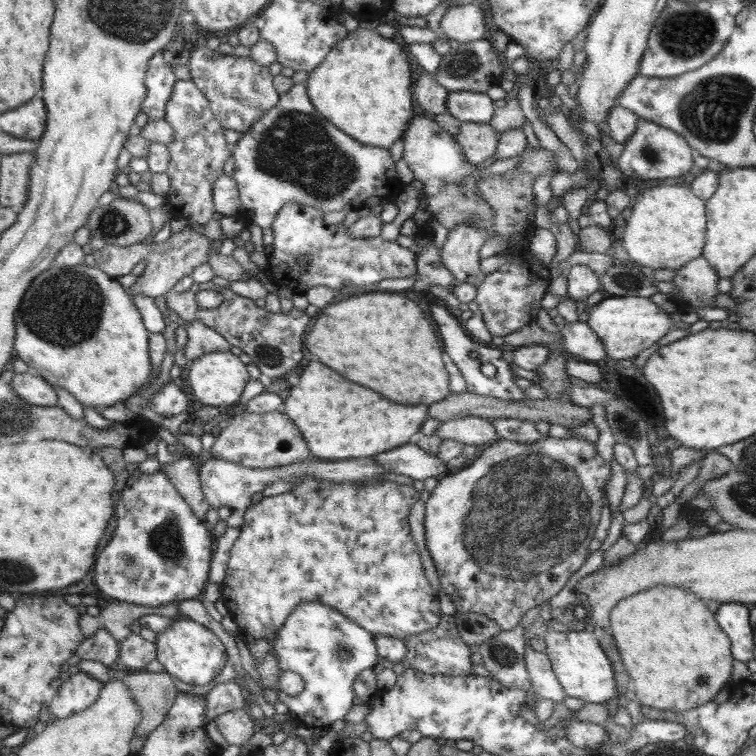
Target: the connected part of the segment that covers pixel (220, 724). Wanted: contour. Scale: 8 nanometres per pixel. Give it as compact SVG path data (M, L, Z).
M247 707L224 712L216 716L214 722L228 744L242 746L249 742L254 734L254 718L250 716Z

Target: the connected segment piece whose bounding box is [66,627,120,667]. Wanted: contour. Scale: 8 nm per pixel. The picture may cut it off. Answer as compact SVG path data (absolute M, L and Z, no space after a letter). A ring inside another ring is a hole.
M100 627L91 638L84 638L74 655L66 661L67 666L80 663L83 660L95 660L110 667L119 657L119 642L109 630Z

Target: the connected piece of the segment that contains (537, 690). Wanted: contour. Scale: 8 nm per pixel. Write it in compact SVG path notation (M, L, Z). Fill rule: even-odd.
M525 642L524 664L532 682L530 685L532 692L544 700L564 702L567 694L558 682L546 653L534 650L532 645Z

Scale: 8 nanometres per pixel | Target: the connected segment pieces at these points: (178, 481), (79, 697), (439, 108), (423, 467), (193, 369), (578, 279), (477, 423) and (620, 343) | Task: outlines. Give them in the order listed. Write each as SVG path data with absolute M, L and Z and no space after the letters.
M183 454L179 460L164 464L161 470L176 487L194 514L206 523L206 511L211 506L202 492L198 464L198 460L188 454Z
M82 672L66 674L58 693L49 703L48 709L56 719L65 719L88 708L98 698L102 681Z
M423 72L418 82L412 86L413 100L431 117L437 114L446 114L446 96L449 92L439 86L432 75Z
M410 442L372 456L376 459L386 472L405 474L413 480L426 480L426 478L439 478L447 473L446 462L442 461L438 455L426 452Z
M231 351L210 352L193 360L188 365L184 377L190 383L192 394L204 405L208 406L237 406L242 396L244 386L251 379L247 365L241 362L239 356Z
M576 265L570 267L567 275L567 297L579 303L581 309L587 309L586 302L600 288L600 273L590 270L588 266Z
M466 416L463 418L448 420L438 426L434 433L444 439L454 439L464 444L496 444L501 438L494 427L494 424L488 419L482 419L476 416Z
M606 295L601 302L592 306L590 318L585 324L598 336L606 358L612 362L634 360L638 354L658 343L672 329L676 317L667 314L649 298L634 296L613 297Z

